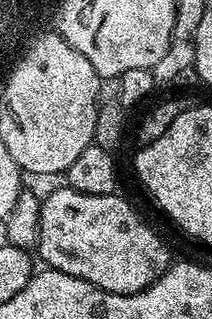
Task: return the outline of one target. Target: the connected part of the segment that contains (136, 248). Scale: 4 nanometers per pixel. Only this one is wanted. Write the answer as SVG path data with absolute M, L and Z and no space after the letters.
M67 186L56 188L40 202L40 225L35 251L47 267L74 274L114 294L146 290L168 268L164 240L120 194L82 194Z

